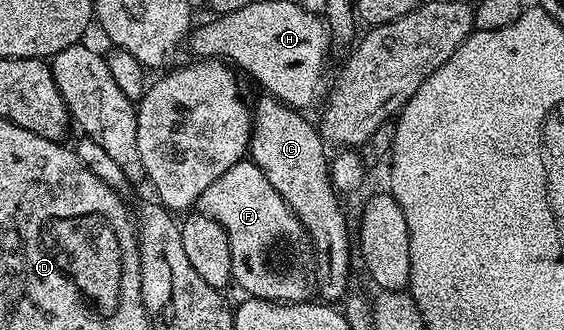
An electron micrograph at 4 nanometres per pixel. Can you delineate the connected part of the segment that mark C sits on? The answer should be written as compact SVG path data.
M260 97L264 98L257 100L252 120L251 161L304 225L314 255L315 293L329 303L339 303L350 290L348 277L352 274L354 254L348 249L351 246L353 249L354 242L348 239L348 218L340 207L341 195L332 184L330 158L324 155L326 143L319 129L313 123L311 126L301 111L293 110L277 98Z

